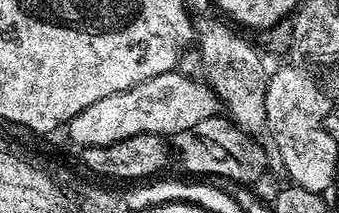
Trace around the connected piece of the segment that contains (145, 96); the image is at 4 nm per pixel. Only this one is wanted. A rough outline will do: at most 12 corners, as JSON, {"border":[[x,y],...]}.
{"border":[[166,72],[85,106],[80,149],[174,138],[216,115],[209,83]]}

